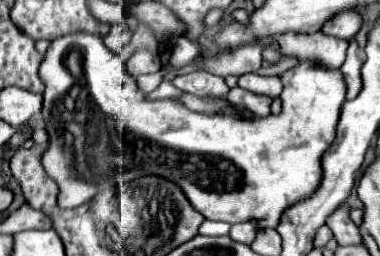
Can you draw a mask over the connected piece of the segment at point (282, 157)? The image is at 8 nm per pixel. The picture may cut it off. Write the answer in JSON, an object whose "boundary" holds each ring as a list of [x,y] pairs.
{"boundary":[[[87,31],[81,33],[69,33],[63,37],[57,37],[49,43],[49,49],[41,61],[39,67],[39,75],[41,81],[45,83],[45,91],[43,91],[43,121],[45,121],[45,129],[49,135],[49,147],[45,149],[43,157],[41,157],[41,165],[45,169],[45,173],[59,185],[59,195],[57,195],[57,203],[63,209],[75,209],[87,201],[91,201],[97,195],[97,183],[99,181],[111,181],[117,173],[137,173],[137,177],[141,175],[161,175],[165,179],[169,179],[171,183],[177,183],[177,187],[181,187],[181,191],[185,191],[185,197],[189,199],[189,203],[193,203],[193,207],[205,217],[205,219],[215,219],[215,221],[227,221],[227,223],[239,223],[239,221],[255,221],[257,227],[261,229],[275,229],[279,225],[281,213],[293,205],[299,199],[309,197],[321,181],[321,157],[327,151],[327,147],[333,143],[333,135],[335,135],[335,127],[337,127],[337,119],[339,119],[339,111],[341,111],[341,103],[345,101],[347,95],[347,85],[343,81],[343,73],[339,71],[329,71],[329,67],[317,67],[317,63],[309,63],[309,59],[299,61],[299,65],[287,69],[285,73],[279,75],[281,83],[283,83],[283,93],[281,93],[281,101],[283,101],[283,111],[279,115],[269,115],[263,119],[233,119],[233,117],[223,117],[223,115],[203,115],[199,111],[191,111],[187,109],[181,101],[177,99],[149,99],[147,93],[143,93],[135,79],[127,73],[123,59],[109,51],[103,45],[103,39],[99,35],[89,35]]]}

